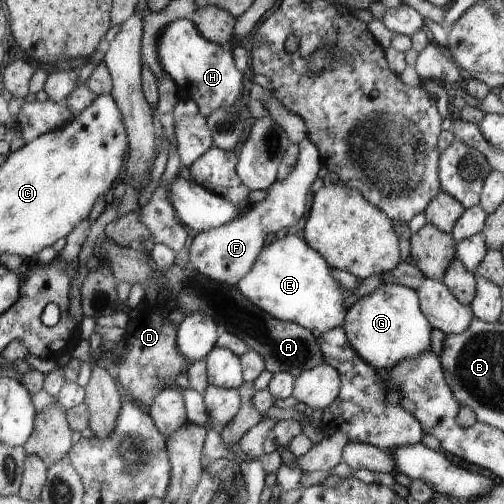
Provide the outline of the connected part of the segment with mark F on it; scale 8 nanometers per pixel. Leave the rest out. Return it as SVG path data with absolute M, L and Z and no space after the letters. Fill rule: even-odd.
M306 136L297 156L297 163L285 176L276 179L269 187L266 197L259 203L247 205L246 210L225 225L192 235L188 244L190 264L210 280L235 287L250 272L254 261L266 244L268 234L276 234L281 228L292 228L306 214L306 198L312 182L318 177L322 166L319 150Z

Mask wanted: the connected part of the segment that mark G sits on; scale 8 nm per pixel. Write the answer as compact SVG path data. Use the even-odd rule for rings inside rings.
M382 283L347 308L342 327L356 354L378 371L431 350L433 327L423 313L420 296L411 287Z

